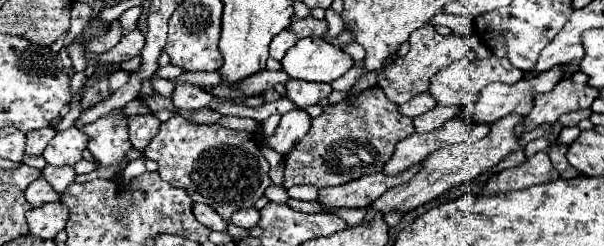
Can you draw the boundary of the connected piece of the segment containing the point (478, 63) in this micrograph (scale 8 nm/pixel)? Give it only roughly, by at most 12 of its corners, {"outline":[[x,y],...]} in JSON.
{"outline":[[497,56],[457,60],[431,78],[441,106],[471,110],[491,82],[523,72]]}

